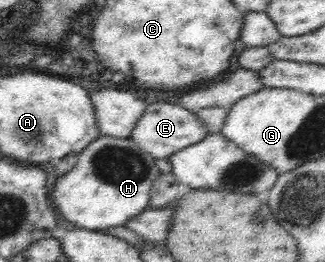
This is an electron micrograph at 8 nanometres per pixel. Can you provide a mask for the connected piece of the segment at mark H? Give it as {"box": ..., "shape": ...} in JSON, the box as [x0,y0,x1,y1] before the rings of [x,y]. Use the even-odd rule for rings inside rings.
{"box":[51,135,159,229],"shape":[[[100,135],[78,154],[74,168],[57,178],[51,198],[59,214],[77,229],[115,228],[149,207],[151,182],[159,174],[155,158],[130,139]]]}

